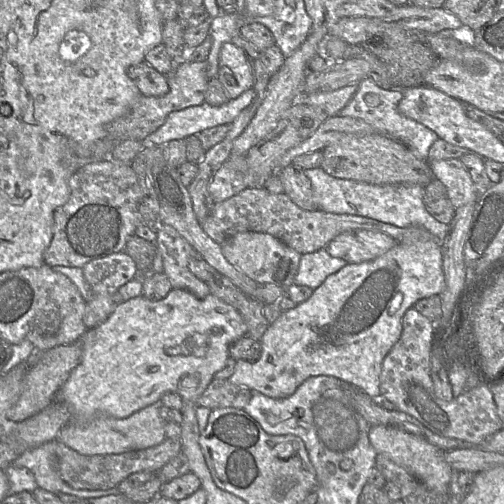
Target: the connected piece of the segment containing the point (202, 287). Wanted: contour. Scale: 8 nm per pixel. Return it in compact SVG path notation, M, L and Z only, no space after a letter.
M161 224L157 233L162 272L169 278L173 289L187 290L198 298L209 295L208 285L198 279L188 267L191 257L199 257L199 253L172 226Z

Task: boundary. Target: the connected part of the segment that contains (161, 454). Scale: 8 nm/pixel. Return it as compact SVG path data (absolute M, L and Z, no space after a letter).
M166 438L159 445L121 454L84 456L56 441L57 470L69 486L83 490L105 490L116 487L127 476L137 472L157 473L166 463L181 452L180 439Z

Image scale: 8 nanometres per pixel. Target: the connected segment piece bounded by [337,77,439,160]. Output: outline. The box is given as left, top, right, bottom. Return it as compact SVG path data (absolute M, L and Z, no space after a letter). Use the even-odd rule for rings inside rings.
M366 77L359 82L358 89L351 100L341 109L337 116L358 118L369 124L380 134L387 135L405 146L407 146L416 157L421 160L427 160L431 145L439 139L438 135L423 124L410 119L398 110L398 104L403 98L403 90L392 89L385 90L379 87L372 79ZM368 94L375 94L380 98L380 104L377 107L370 107L365 101Z

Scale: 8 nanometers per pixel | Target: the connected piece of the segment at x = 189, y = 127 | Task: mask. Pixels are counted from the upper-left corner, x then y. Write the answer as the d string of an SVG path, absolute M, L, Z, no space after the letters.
M251 88L220 106L204 102L201 105L174 111L168 115L162 126L147 137L146 143L161 146L173 140L196 136L203 130L218 125L230 125L255 98L256 92Z

